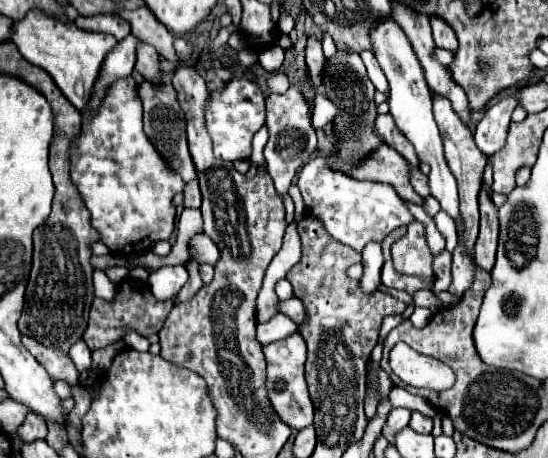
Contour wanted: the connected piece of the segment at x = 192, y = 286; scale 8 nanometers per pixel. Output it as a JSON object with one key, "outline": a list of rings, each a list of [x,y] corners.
{"outline":[[[188,260],[186,268],[188,268],[188,272],[190,272],[190,280],[188,280],[188,282],[184,284],[184,288],[178,292],[176,304],[186,302],[186,300],[192,300],[192,298],[200,292],[200,288],[204,286],[204,282],[202,282],[202,278],[200,278],[200,274],[198,274],[198,264],[196,264],[194,260]]]}

